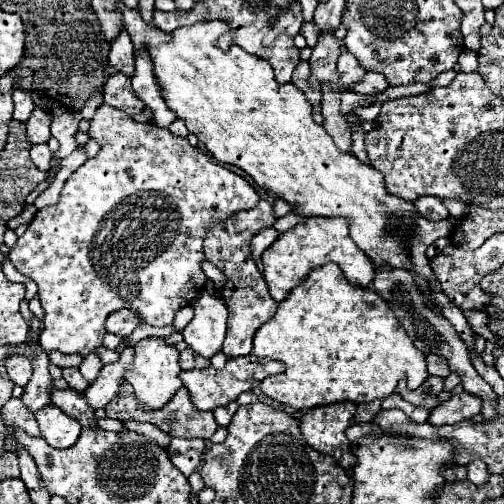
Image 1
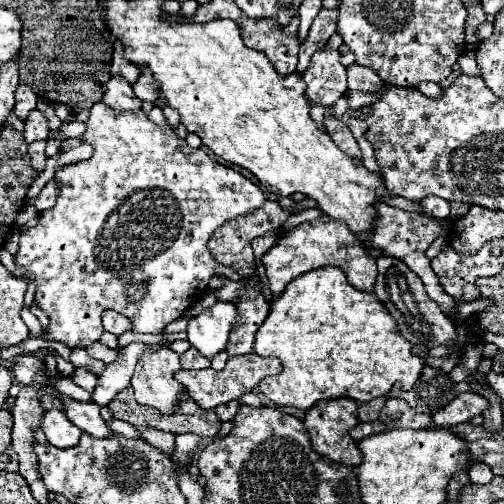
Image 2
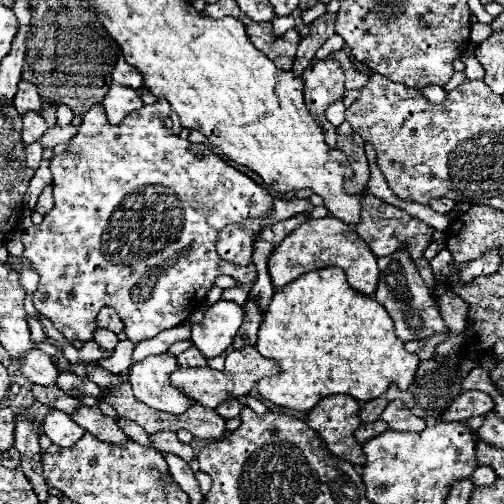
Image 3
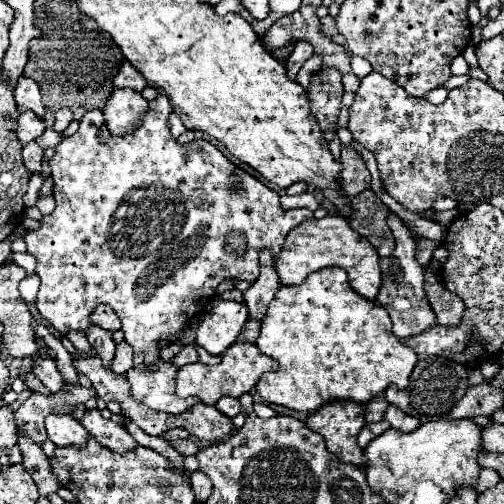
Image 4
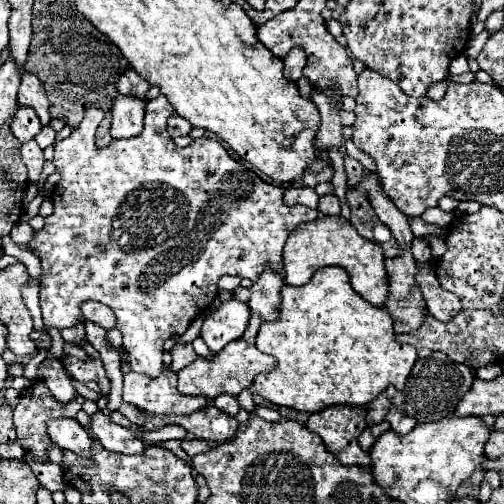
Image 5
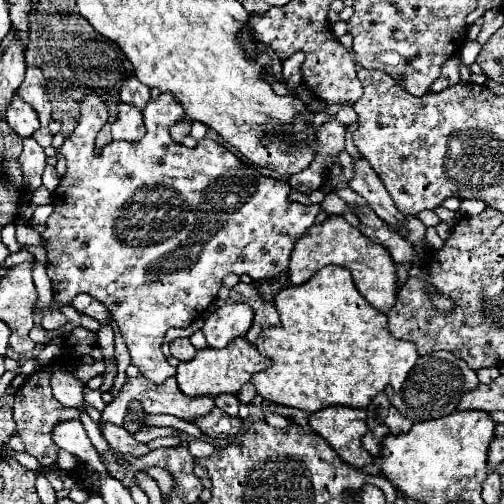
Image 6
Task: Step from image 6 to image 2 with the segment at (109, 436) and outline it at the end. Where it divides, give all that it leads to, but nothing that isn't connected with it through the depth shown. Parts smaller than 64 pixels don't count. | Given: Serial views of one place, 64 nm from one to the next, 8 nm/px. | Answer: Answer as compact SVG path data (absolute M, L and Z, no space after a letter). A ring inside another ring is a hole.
M60 396L66 404L66 416L72 424L82 428L84 432L96 436L96 438L108 438L114 436L114 432L108 428L108 422L100 416L100 406L96 402L78 402L68 396Z

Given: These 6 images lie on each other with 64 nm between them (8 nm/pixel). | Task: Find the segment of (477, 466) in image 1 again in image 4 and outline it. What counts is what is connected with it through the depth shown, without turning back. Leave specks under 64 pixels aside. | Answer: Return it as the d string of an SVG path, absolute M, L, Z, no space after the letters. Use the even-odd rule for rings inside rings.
M482 468L482 470L480 470L478 484L476 484L476 492L482 494L482 492L486 492L488 488L496 486L498 482L500 482L500 476L498 476L496 470L492 470L492 468Z

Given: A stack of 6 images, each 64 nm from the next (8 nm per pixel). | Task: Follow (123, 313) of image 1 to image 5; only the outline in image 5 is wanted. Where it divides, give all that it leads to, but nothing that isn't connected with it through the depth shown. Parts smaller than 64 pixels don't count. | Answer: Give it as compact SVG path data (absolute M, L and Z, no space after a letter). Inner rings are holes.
M86 300L84 304L80 304L80 310L82 310L82 314L84 314L84 318L86 318L86 320L92 320L92 322L100 324L100 326L102 326L102 328L106 328L106 330L114 328L114 324L116 324L114 312L112 312L108 306L100 304L100 302Z

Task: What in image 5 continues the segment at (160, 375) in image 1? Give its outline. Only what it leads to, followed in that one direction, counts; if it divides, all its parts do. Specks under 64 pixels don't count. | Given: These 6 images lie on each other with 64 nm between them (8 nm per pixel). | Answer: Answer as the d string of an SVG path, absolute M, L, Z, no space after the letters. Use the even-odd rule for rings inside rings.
M166 370L158 378L148 378L136 372L124 374L122 398L154 416L188 416L210 404L204 396L190 398L180 394L176 388L176 372L172 370Z

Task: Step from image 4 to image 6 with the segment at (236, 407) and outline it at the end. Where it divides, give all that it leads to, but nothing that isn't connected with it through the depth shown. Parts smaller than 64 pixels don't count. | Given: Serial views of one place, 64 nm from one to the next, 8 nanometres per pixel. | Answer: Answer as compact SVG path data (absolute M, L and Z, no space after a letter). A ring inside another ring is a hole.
M220 394L220 396L216 396L214 398L214 402L216 402L216 406L220 408L220 410L224 410L228 416L238 416L238 398L236 396L232 396L232 394Z

